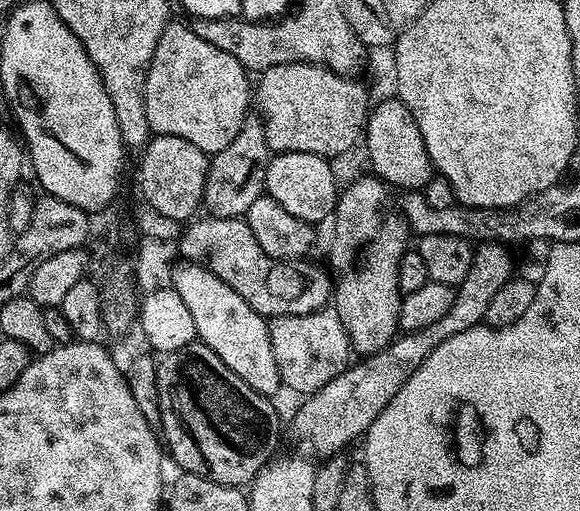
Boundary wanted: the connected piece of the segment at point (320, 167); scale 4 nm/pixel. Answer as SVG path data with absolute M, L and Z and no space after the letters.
M309 152L275 154L265 172L265 194L281 204L299 220L318 224L332 217L339 199L340 183L335 183L335 170L328 159Z

